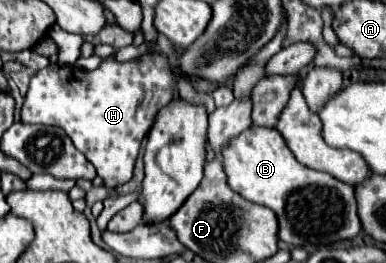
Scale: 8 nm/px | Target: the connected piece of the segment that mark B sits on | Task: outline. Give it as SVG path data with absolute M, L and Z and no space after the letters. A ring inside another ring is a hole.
M248 127L220 151L228 185L252 203L272 209L278 217L280 239L294 245L332 245L336 241L354 239L362 225L356 213L354 187L336 181L324 171L300 165L282 135L272 127Z

